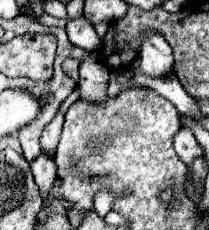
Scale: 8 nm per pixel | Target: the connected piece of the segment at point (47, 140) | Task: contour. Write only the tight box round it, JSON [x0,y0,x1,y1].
[41,112,63,156]

